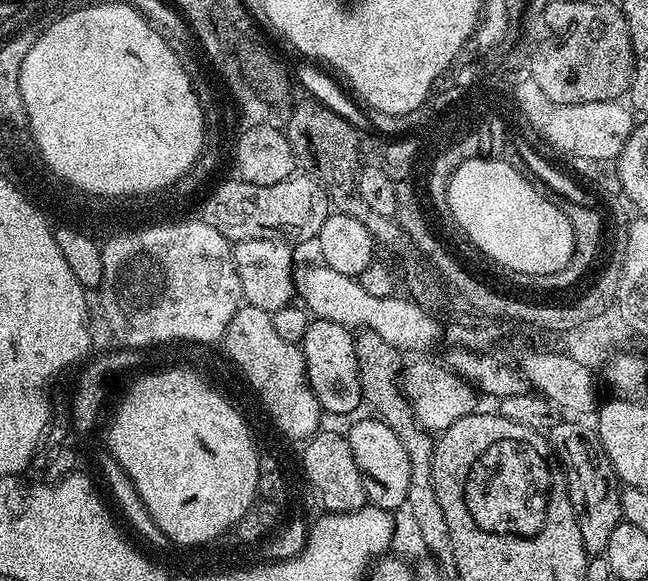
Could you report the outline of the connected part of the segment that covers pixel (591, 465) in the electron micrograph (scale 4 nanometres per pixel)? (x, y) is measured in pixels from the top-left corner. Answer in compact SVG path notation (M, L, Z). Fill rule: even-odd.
M564 418L546 433L546 443L558 461L560 471L568 487L568 497L576 511L578 530L582 530L582 546L586 546L589 557L602 556L606 542L610 542L610 530L622 522L622 485L616 478L606 450L598 438L595 427L575 424L575 419Z

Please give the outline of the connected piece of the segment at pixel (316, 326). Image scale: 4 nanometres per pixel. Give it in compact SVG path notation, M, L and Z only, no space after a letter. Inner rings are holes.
M313 319L308 325L302 341L302 351L306 362L308 384L314 390L314 398L318 398L321 409L332 416L348 416L356 407L361 407L362 397L358 382L358 362L354 350L354 336L349 329L343 328L338 322Z

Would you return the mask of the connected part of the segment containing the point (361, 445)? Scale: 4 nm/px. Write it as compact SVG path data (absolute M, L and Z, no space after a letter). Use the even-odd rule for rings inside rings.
M371 419L358 421L346 432L358 474L362 474L362 483L366 485L367 503L373 508L403 509L410 490L410 458L406 458L406 449L398 442L398 434L394 434L385 421Z

